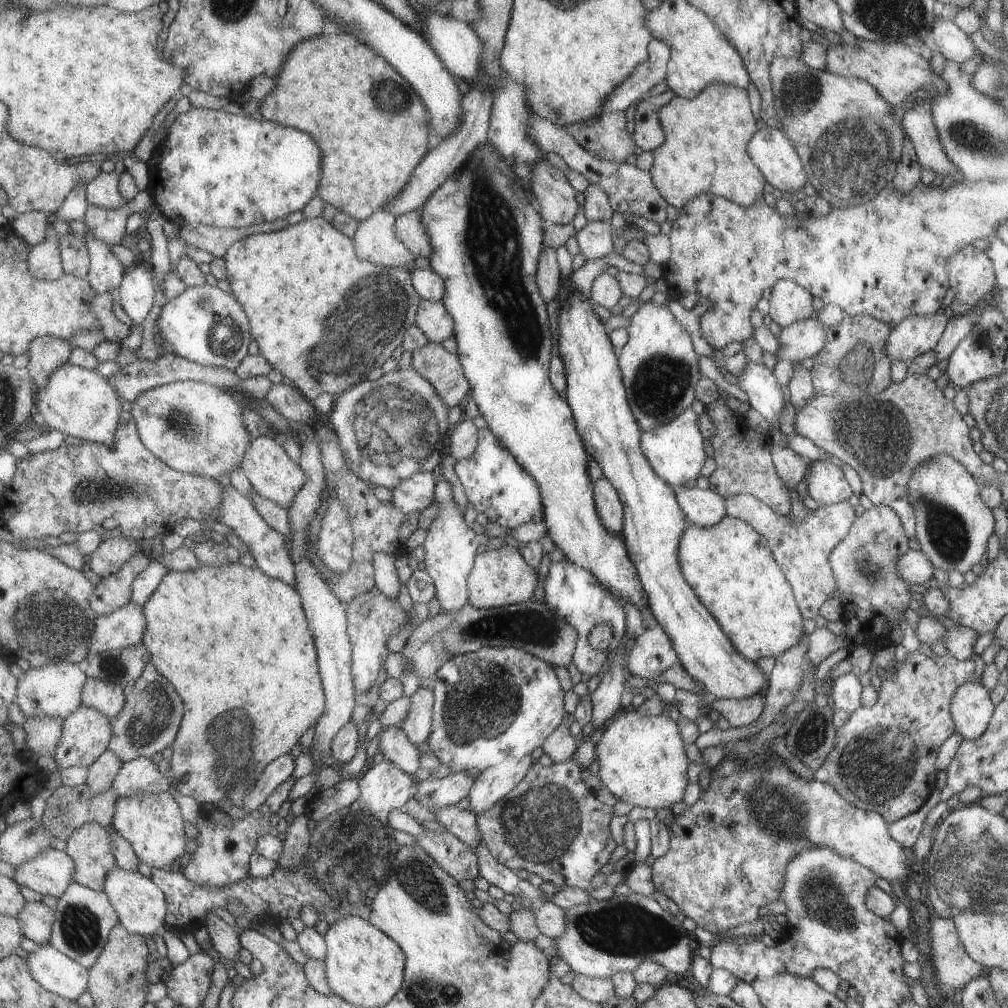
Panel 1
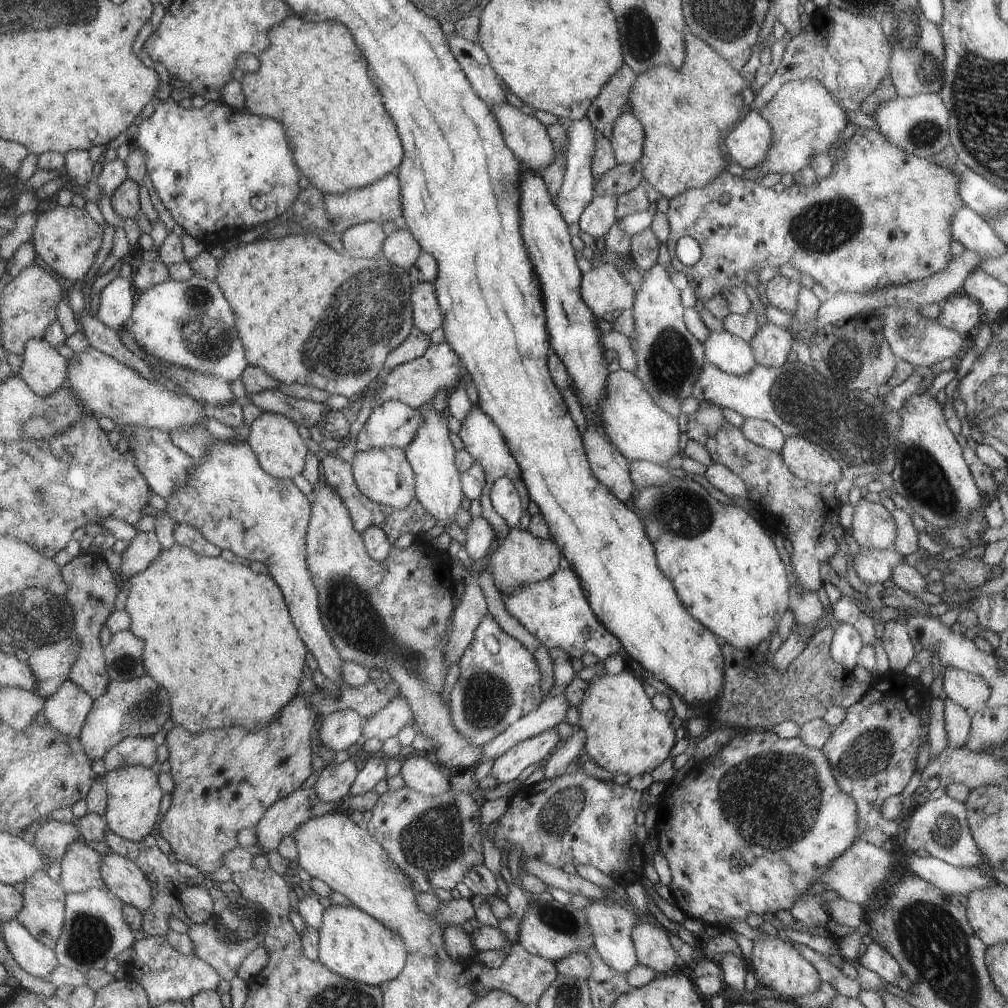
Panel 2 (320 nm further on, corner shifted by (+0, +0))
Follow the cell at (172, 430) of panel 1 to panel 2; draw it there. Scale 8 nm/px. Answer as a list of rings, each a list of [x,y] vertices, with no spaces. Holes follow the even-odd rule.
[[[91,346],[86,351],[75,354],[68,364],[66,386],[69,386],[74,397],[86,409],[98,417],[110,418],[127,427],[159,429],[169,434],[197,423],[204,426],[204,418],[208,417],[205,408],[193,398],[167,390],[161,382],[150,381],[130,366]]]

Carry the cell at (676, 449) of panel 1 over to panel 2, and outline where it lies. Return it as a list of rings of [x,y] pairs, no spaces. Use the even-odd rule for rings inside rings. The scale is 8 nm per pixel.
[[[620,368],[608,374],[607,390],[604,392],[603,407],[600,408],[598,420],[602,421],[598,428],[605,440],[614,444],[629,462],[648,460],[663,465],[675,452],[679,438],[677,422],[669,414],[659,410],[655,402],[651,402],[651,395],[631,372]]]

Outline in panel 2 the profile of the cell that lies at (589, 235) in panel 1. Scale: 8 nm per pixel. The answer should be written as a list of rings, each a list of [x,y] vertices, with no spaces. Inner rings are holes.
[[[595,195],[592,202],[585,207],[578,218],[581,232],[597,239],[605,235],[611,225],[616,222],[615,195]]]

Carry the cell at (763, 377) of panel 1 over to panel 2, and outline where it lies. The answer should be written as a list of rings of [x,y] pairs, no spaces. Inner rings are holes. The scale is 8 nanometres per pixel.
[[[709,331],[702,344],[708,361],[730,375],[746,375],[757,366],[748,341],[727,331]]]

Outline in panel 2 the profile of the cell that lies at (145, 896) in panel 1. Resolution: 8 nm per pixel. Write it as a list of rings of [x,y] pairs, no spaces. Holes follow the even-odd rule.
[[[113,851],[101,856],[102,875],[108,890],[121,897],[125,904],[147,911],[153,904],[152,884],[140,865]]]

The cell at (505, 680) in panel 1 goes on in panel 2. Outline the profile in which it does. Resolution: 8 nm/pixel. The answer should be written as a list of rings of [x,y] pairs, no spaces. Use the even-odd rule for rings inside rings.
[[[483,615],[459,660],[459,676],[448,694],[452,725],[475,746],[483,746],[543,702],[541,672],[532,653],[509,636],[491,615]]]

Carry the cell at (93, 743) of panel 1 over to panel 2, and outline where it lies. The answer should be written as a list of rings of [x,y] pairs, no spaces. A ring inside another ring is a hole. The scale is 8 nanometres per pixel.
[[[69,679],[44,706],[47,722],[59,732],[70,737],[79,737],[85,726],[95,699]]]

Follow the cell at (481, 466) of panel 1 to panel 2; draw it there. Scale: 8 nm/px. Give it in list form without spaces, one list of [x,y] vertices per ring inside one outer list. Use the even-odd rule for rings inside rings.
[[[457,384],[453,390],[447,393],[445,413],[453,415],[460,422],[458,436],[463,443],[464,449],[482,466],[485,486],[478,498],[481,506],[480,516],[488,520],[489,524],[495,527],[496,536],[499,537],[499,540],[503,540],[506,532],[509,532],[513,523],[510,520],[505,520],[504,517],[500,515],[500,512],[497,512],[493,508],[491,492],[493,482],[500,477],[507,477],[515,485],[522,504],[522,515],[518,524],[521,528],[526,529],[529,519],[531,518],[527,512],[527,504],[531,501],[531,497],[527,494],[527,490],[525,490],[525,486],[523,486],[523,482],[521,482],[521,472],[519,472],[515,460],[511,458],[511,454],[509,454],[505,442],[503,442],[503,438],[501,438],[497,426],[495,426],[479,408],[475,408],[475,406],[471,404],[469,399],[467,399],[467,395],[465,395],[465,389],[460,384]]]

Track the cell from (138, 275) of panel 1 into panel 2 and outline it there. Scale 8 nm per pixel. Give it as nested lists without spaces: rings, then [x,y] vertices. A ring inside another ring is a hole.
[[[130,277],[107,280],[99,293],[97,318],[111,328],[123,328],[135,308],[137,287]]]

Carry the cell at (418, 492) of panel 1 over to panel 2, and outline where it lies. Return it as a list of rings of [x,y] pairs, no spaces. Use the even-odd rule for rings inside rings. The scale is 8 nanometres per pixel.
[[[376,448],[357,451],[351,459],[350,466],[356,485],[373,502],[400,509],[415,498],[415,473],[403,449]]]

